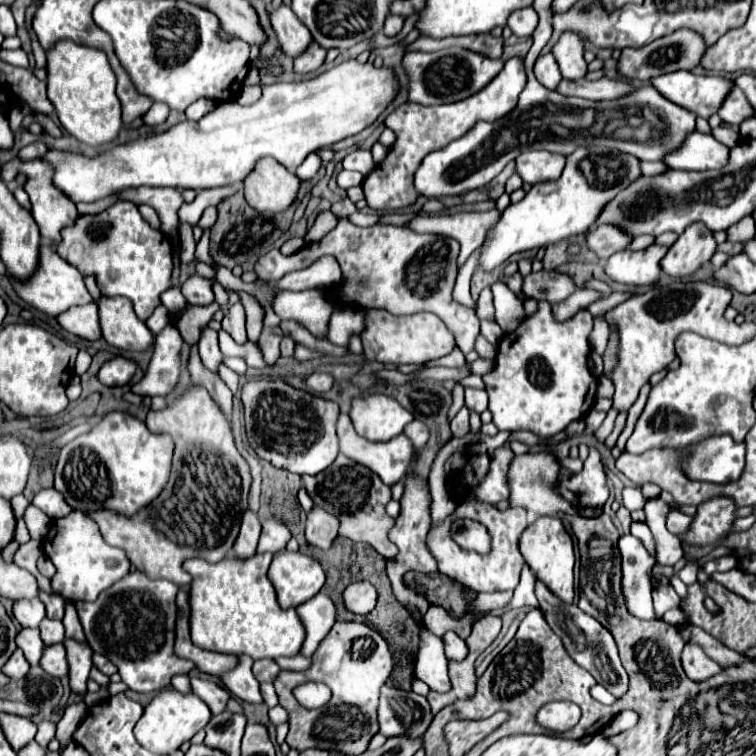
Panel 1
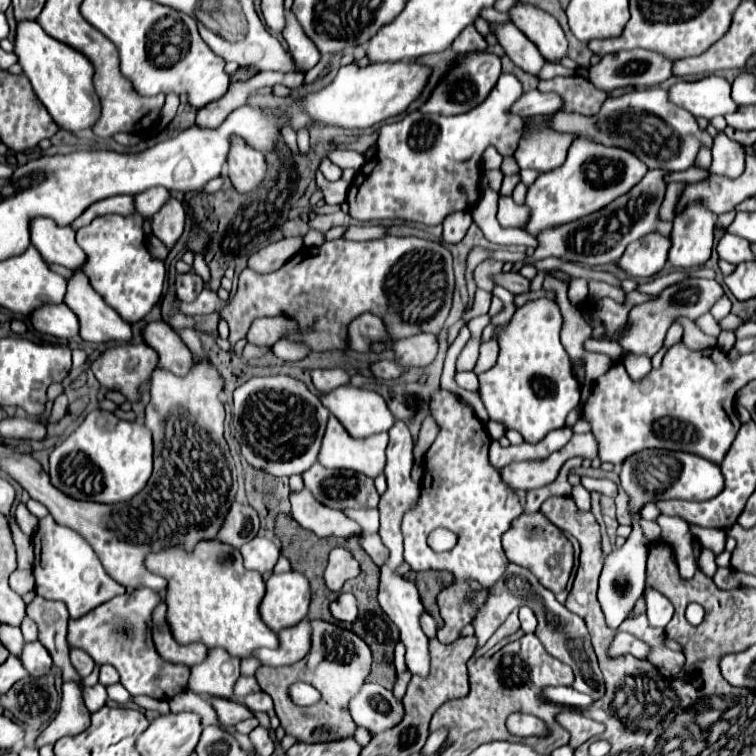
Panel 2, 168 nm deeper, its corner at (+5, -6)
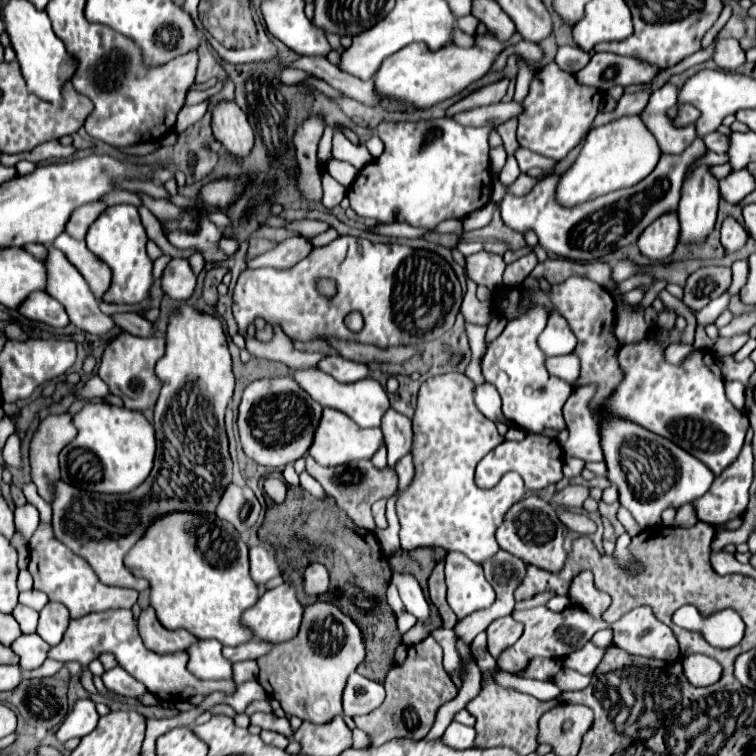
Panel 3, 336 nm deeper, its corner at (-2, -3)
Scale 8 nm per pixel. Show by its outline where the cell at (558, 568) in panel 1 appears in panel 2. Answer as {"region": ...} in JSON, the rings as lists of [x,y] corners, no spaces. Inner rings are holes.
{"region":[[[523,513],[513,519],[511,527],[503,533],[503,549],[511,563],[527,567],[539,581],[553,593],[561,593],[567,587],[573,569],[573,547],[569,539],[557,529],[543,513]]]}

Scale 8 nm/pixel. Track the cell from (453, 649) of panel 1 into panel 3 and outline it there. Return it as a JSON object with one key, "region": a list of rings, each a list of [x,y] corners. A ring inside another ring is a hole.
{"region":[[[398,574],[398,576],[392,578],[392,582],[398,586],[400,598],[402,598],[406,610],[410,614],[414,614],[420,622],[428,622],[430,620],[430,604],[424,598],[420,584],[408,574]]]}

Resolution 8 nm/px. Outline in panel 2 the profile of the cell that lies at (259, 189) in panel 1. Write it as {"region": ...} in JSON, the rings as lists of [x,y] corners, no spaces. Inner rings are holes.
{"region":[[[233,137],[227,155],[227,173],[239,193],[249,193],[257,189],[265,177],[265,157],[243,139]]]}

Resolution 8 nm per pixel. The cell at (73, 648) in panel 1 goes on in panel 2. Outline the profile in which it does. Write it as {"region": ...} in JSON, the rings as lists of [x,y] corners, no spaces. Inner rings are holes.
{"region":[[[63,683],[63,697],[57,717],[47,725],[47,729],[41,731],[41,735],[35,741],[35,747],[43,747],[47,743],[55,743],[61,737],[77,735],[89,727],[91,713],[83,705],[81,689],[75,683]]]}

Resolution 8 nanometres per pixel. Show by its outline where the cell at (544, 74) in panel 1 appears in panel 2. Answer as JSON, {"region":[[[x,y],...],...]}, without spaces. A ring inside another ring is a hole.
{"region":[[[509,21],[505,23],[489,23],[491,33],[497,37],[497,43],[503,47],[505,55],[523,71],[537,75],[545,65],[545,59],[537,51],[537,47]]]}

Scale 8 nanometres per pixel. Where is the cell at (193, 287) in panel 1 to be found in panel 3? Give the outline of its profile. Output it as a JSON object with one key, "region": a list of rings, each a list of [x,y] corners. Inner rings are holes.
{"region":[[[172,258],[162,274],[162,288],[174,300],[188,300],[196,290],[196,274],[186,258]]]}

